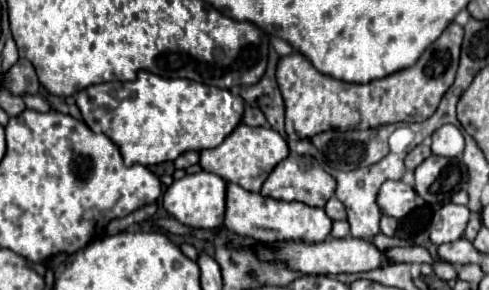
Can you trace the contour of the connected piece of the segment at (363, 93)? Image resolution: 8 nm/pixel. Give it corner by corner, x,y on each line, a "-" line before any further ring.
452,23
436,43
432,43
414,67
374,79
366,85
344,83
314,69
314,65
300,53
282,57
278,63
276,79
286,103
286,133
288,139
310,139
322,131
350,131
370,129
386,123
414,123
426,121
438,109
440,99
454,83
460,45
464,29

